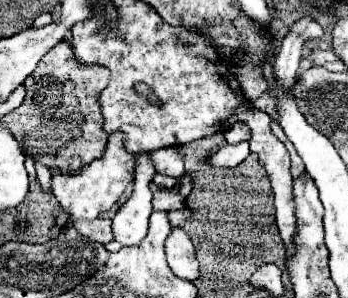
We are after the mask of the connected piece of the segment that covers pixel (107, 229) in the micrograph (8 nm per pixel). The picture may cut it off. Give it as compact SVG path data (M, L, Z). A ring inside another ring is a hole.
M95 218L91 222L77 222L75 230L91 240L97 240L101 244L107 244L113 240L113 230L111 230L111 220L103 220L103 218Z

